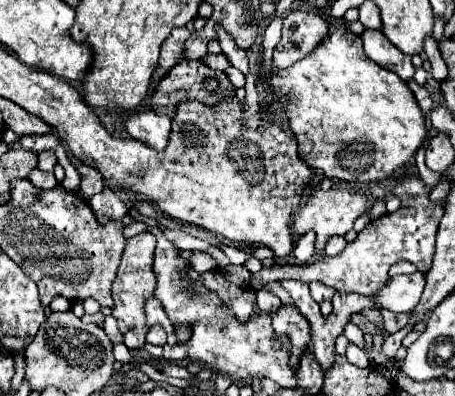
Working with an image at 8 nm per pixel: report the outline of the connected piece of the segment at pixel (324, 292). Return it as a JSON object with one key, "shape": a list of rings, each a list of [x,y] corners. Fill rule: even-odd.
{"shape":[[[313,282],[313,284],[311,284],[311,296],[313,296],[317,302],[331,300],[333,294],[335,294],[335,290],[331,290],[329,286],[323,286],[321,282]]]}

